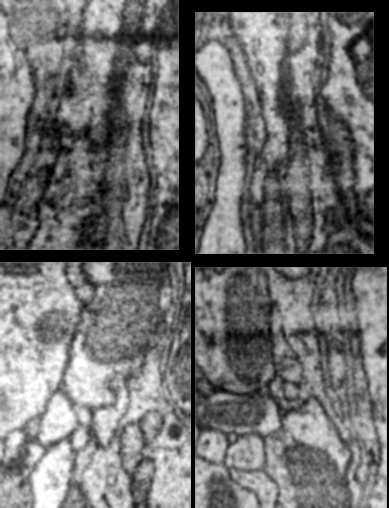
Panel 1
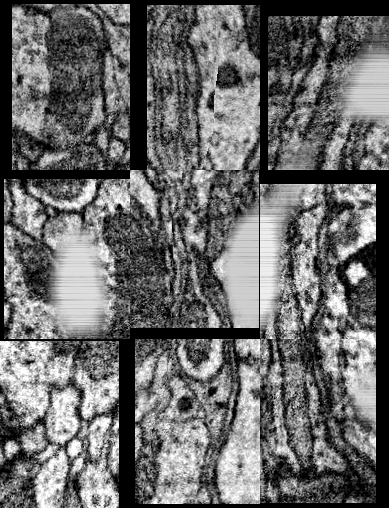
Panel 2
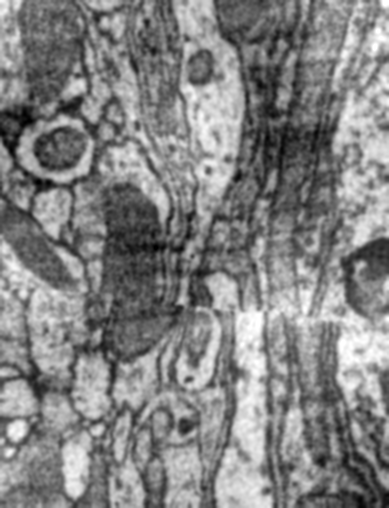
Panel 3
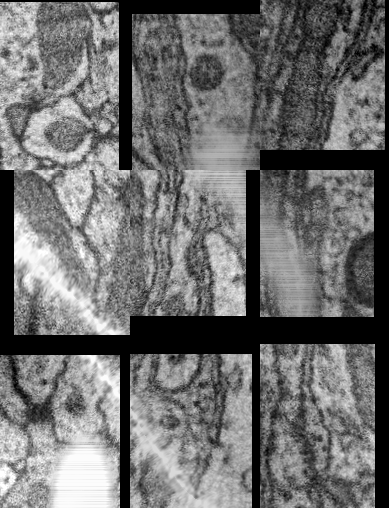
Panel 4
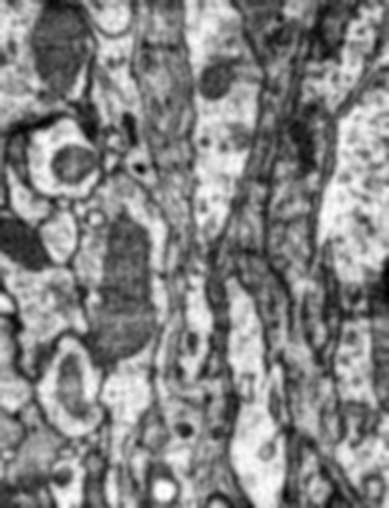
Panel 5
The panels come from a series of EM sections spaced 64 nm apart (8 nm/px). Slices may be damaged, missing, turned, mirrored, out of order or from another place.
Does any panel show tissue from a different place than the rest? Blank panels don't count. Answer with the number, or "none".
none

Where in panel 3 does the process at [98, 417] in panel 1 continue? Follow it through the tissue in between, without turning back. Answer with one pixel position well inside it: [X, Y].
[123, 425]

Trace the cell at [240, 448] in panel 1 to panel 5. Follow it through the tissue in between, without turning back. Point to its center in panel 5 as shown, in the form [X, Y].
[58, 236]

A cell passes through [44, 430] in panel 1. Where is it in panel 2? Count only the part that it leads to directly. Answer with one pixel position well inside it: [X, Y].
[62, 423]

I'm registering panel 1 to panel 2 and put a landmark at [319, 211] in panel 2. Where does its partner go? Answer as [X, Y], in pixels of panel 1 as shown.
[141, 209]

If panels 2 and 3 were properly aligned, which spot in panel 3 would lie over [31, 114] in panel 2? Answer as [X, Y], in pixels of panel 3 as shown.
[5, 89]

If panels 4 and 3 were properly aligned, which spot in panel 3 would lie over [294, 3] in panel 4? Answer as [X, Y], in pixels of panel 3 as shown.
[297, 14]

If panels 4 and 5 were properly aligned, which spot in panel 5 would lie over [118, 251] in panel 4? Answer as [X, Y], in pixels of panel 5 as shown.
[103, 272]

